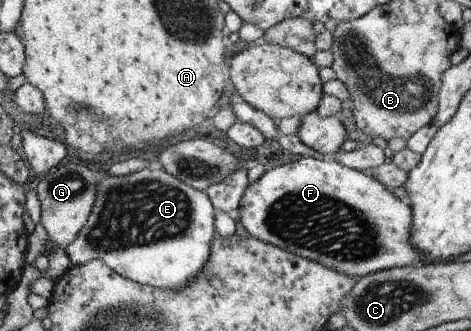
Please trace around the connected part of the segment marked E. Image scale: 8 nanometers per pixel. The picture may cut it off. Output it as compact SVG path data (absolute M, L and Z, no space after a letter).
M145 168L113 178L106 176L106 173L101 173L90 216L72 244L64 249L73 266L98 259L106 263L111 271L132 282L174 292L186 288L188 283L204 275L215 231L215 213L205 193L185 185L161 168L154 171Z

